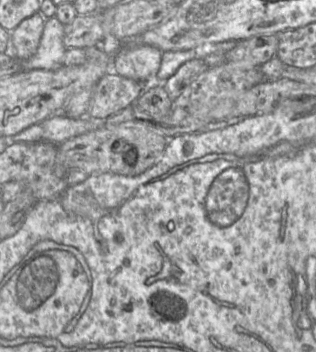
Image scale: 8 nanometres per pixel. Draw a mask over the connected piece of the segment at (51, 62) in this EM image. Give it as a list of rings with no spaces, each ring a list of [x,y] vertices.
[[[55,16],[46,19],[44,31],[36,53],[29,59],[19,60],[23,71],[35,69],[56,70],[64,66],[64,28]]]

